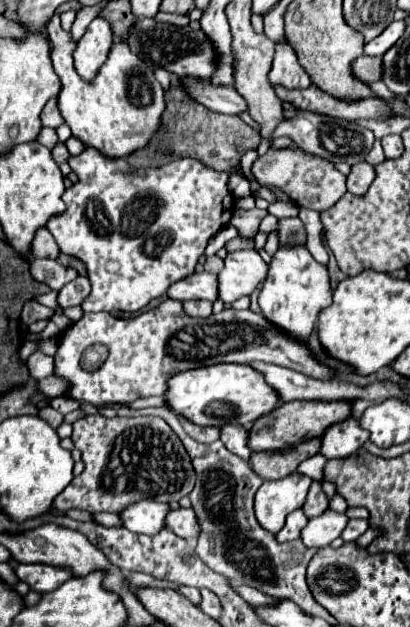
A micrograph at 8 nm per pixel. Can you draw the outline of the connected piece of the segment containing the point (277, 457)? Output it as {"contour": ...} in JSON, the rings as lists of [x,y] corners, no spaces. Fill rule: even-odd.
{"contour":[[[310,439],[300,443],[294,449],[286,451],[264,451],[264,453],[252,453],[250,465],[256,475],[260,475],[264,481],[268,479],[282,479],[288,477],[298,469],[298,465],[316,455],[320,451],[320,439]]]}

